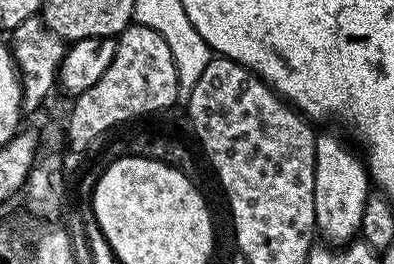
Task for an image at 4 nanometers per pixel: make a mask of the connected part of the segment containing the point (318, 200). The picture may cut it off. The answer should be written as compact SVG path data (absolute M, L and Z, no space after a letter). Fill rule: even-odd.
M320 132L316 136L313 175L315 227L318 236L335 247L342 247L359 237L361 214L369 192L369 174L364 158L356 150L355 153L341 138L331 133Z

